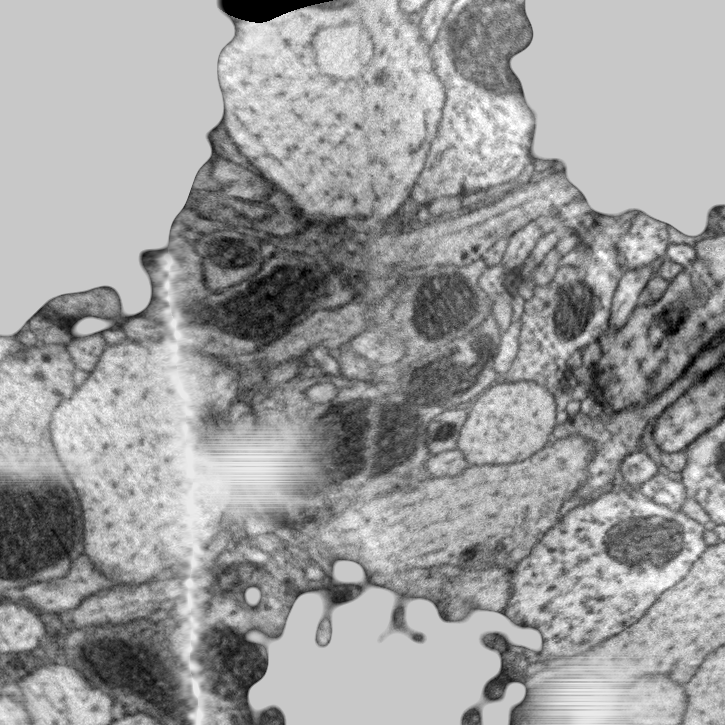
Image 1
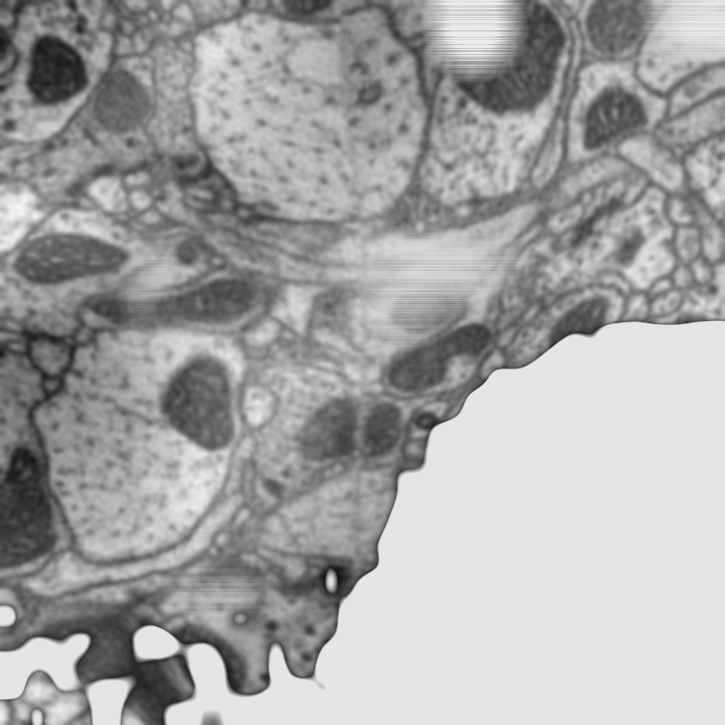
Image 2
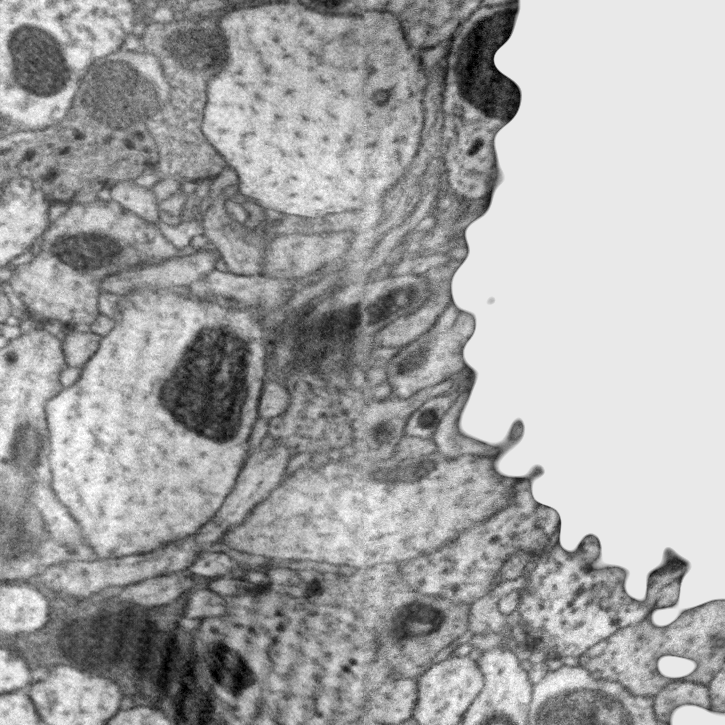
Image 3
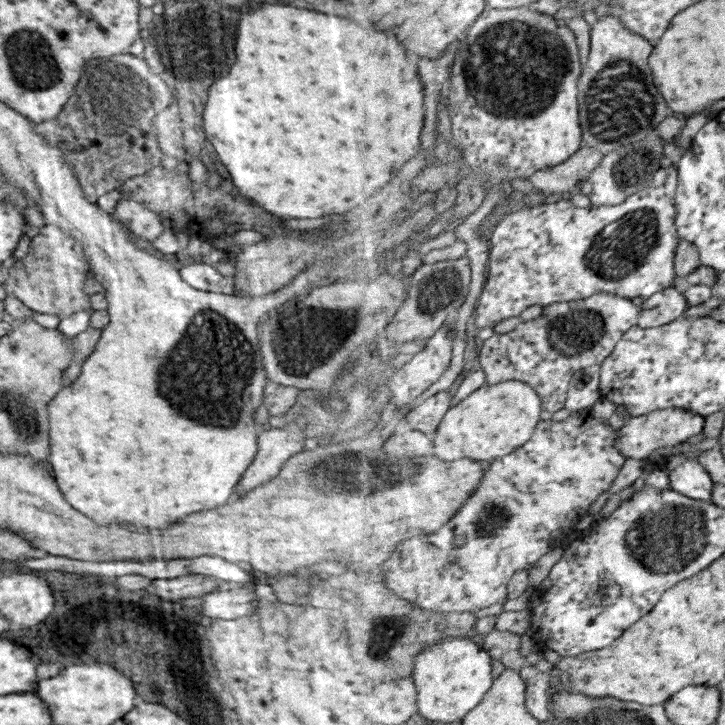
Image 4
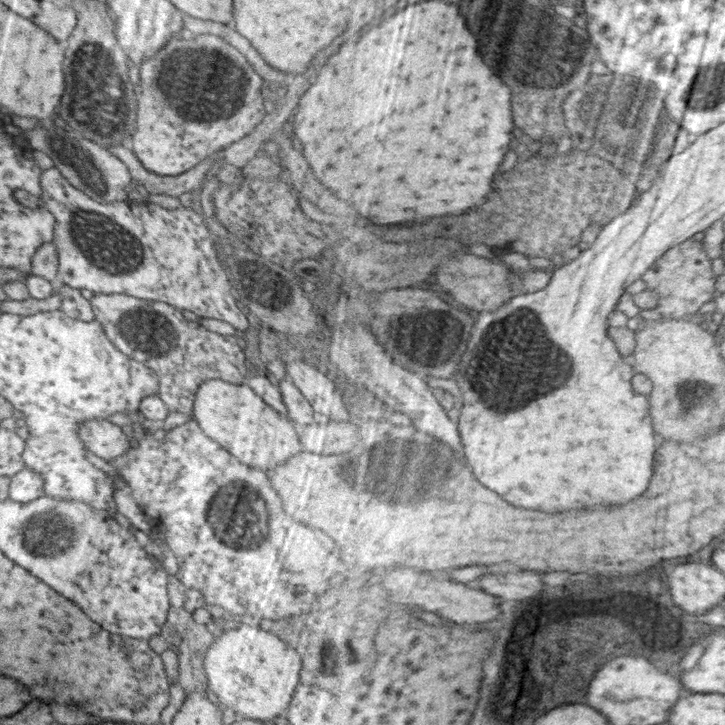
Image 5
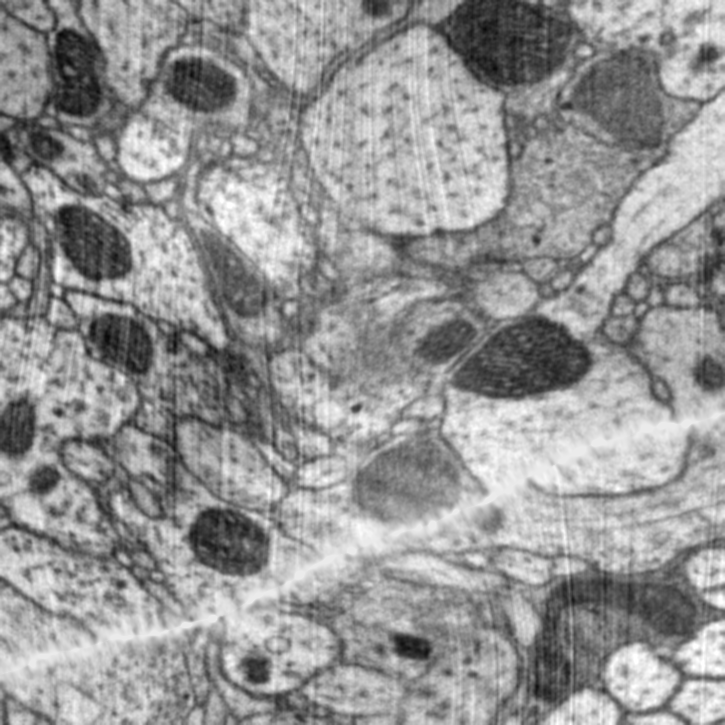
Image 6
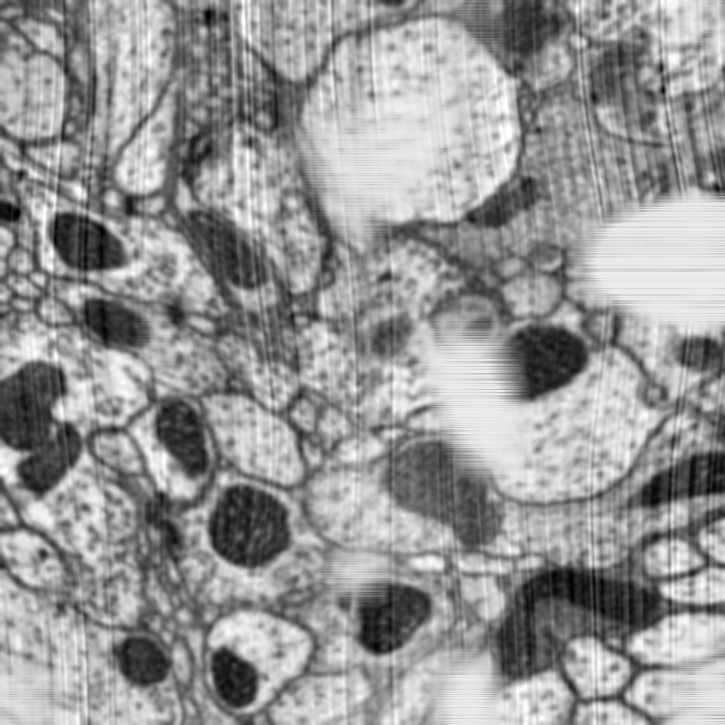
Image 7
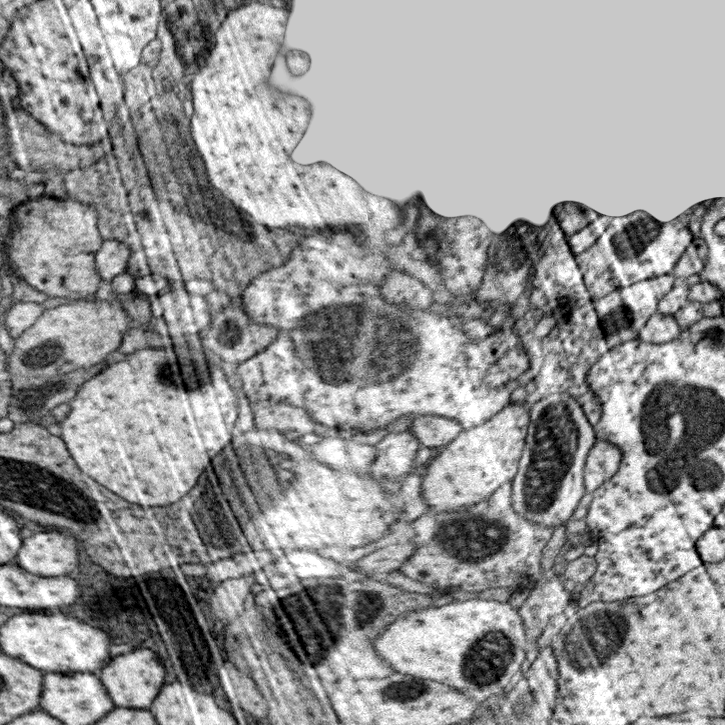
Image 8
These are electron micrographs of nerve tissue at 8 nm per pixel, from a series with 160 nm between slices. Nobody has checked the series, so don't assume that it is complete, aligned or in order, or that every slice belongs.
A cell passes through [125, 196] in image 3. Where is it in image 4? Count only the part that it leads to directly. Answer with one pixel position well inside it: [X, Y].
[135, 218]

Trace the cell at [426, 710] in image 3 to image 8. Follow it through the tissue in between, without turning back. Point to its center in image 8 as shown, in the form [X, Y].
[476, 646]

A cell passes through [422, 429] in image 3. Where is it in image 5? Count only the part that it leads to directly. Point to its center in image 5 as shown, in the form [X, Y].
[298, 410]

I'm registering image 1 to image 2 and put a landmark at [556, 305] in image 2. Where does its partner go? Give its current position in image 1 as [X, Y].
[552, 299]

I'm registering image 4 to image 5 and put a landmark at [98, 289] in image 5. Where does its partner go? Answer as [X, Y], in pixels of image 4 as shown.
[632, 294]

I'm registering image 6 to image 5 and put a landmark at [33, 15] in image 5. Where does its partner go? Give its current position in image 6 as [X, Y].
[18, 8]

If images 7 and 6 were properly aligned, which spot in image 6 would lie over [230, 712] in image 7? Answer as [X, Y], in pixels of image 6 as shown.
[247, 687]

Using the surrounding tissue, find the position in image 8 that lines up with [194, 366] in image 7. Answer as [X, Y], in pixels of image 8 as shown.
[541, 375]

